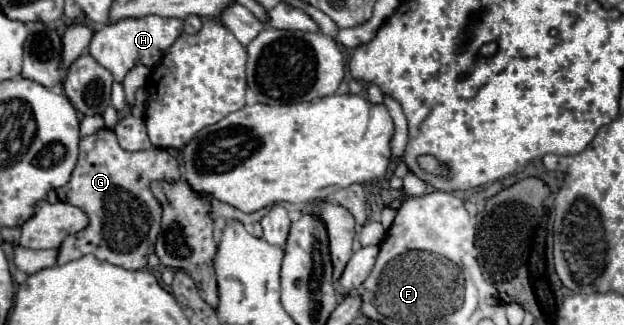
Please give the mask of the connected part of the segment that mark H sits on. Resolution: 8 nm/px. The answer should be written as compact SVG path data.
M144 16L144 18L124 18L114 24L106 24L102 30L96 30L88 54L104 66L116 82L122 82L132 66L138 62L146 66L156 66L162 58L162 52L172 46L172 42L184 32L184 22L180 18L162 18L162 16Z

